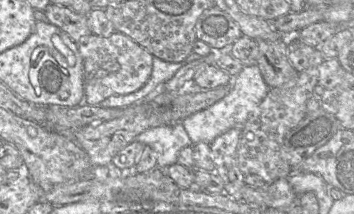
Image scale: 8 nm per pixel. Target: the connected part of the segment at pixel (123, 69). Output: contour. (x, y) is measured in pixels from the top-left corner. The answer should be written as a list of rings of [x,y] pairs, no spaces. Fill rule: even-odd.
[[[120,32],[109,37],[90,34],[78,42],[78,48],[83,60],[84,104],[97,106],[110,96],[134,93],[152,74],[154,56]]]

